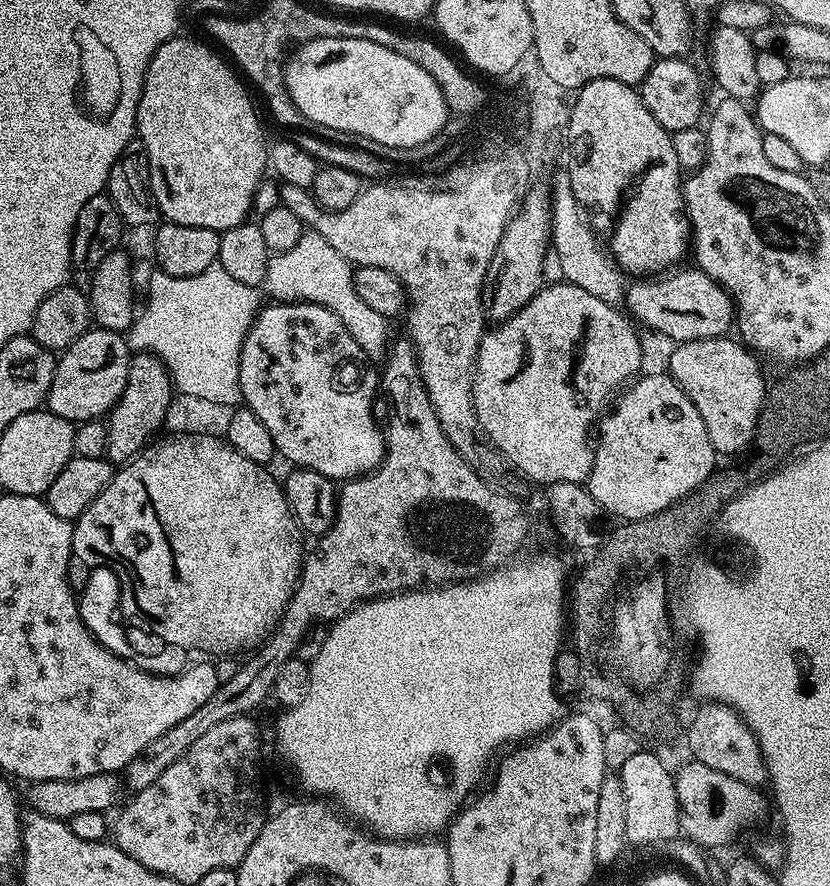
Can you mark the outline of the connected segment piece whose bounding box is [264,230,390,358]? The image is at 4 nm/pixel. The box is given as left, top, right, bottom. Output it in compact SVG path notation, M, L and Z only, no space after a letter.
M311 230L305 231L302 238L298 238L298 243L291 250L277 252L268 261L266 278L264 284L271 299L276 302L299 302L305 300L318 306L326 306L346 326L350 338L362 346L362 350L370 358L380 358L387 353L390 347L388 340L389 321L382 314L375 310L370 310L366 302L358 296L358 290L354 286L352 277L354 268L322 234Z

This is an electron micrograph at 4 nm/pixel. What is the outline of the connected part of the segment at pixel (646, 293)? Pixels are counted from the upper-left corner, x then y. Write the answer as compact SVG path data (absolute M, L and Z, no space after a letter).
M695 266L668 271L633 279L636 281L627 285L626 305L631 319L671 342L713 340L716 336L724 336L727 328L731 329L734 324L734 305L728 291Z

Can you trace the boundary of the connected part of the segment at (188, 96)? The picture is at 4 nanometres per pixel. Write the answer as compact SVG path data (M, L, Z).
M173 38L167 40L164 44L160 44L154 58L148 64L148 69L144 71L144 85L142 86L140 101L136 107L136 136L142 142L142 146L148 155L150 186L160 207L161 217L170 224L202 226L206 230L221 233L243 224L249 219L256 187L260 185L260 181L265 179L266 176L266 139L264 140L264 132L260 129L260 120L256 117L256 108L252 105L251 98L248 97L249 89L247 87L244 89L240 85L241 77L233 71L229 61L219 51L216 51L217 53L211 52L206 45L199 44L196 40L180 39Z

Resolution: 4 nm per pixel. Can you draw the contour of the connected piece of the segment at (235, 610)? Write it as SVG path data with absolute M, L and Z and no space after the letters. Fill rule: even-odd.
M177 432L165 435L165 440L157 439L149 443L127 464L117 467L112 474L112 481L86 506L86 510L74 521L72 530L72 554L77 561L88 564L92 568L109 568L120 583L120 612L125 617L137 620L140 624L152 628L156 636L161 636L168 644L176 648L193 648L196 652L213 652L213 657L227 657L229 653L240 654L243 648L255 649L272 635L286 606L290 602L292 592L300 581L300 570L306 555L306 547L300 541L302 529L290 506L286 502L281 481L275 480L268 473L269 469L258 462L250 462L234 446L230 446L227 439L218 436L203 436L197 432ZM140 592L152 592L152 600Z

